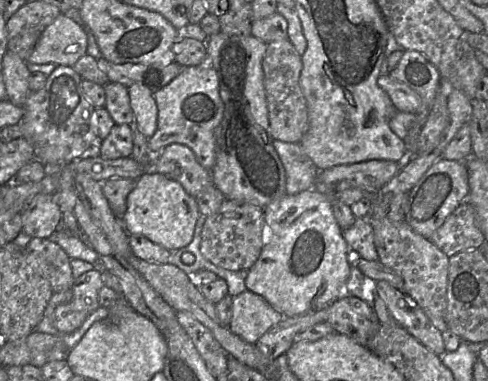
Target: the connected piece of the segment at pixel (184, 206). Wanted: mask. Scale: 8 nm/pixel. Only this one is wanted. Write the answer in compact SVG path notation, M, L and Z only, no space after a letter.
M149 170L134 181L134 187L126 198L126 211L122 222L129 234L142 234L172 251L190 243L198 216L195 198L190 196L178 181Z

